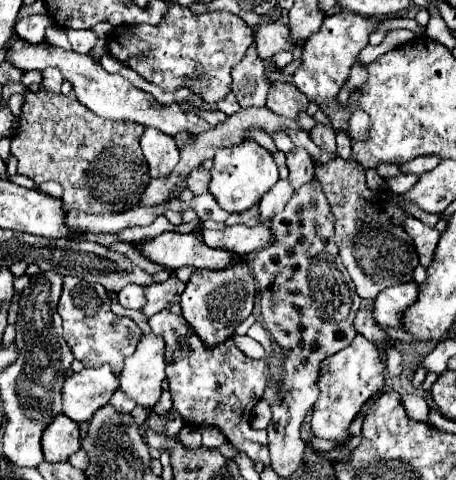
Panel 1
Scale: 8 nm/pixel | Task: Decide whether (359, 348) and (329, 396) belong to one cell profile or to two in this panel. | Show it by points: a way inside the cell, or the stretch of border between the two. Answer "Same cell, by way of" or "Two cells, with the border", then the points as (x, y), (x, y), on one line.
Same cell, by way of (350, 372)

